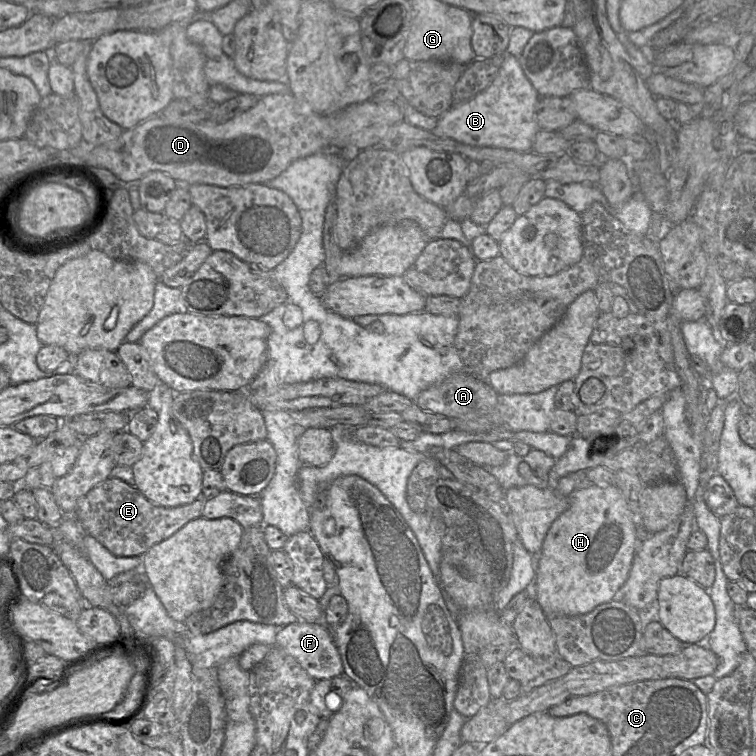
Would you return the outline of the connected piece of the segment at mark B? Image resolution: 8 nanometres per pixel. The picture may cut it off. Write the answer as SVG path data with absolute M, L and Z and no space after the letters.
M505 53L502 66L493 82L470 100L453 104L437 119L437 126L432 132L438 137L450 138L471 146L510 149L518 152L532 151L535 136L540 131L535 112L540 98L540 95L524 74L519 58Z

